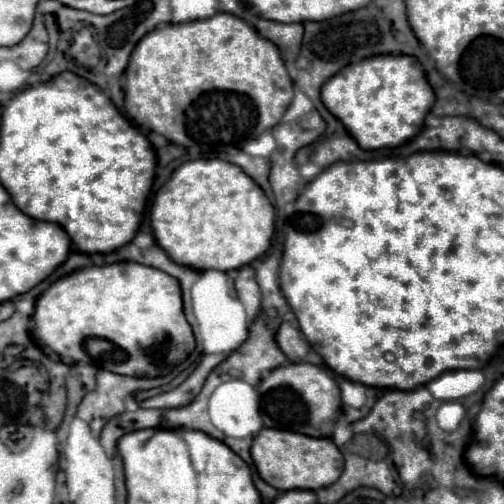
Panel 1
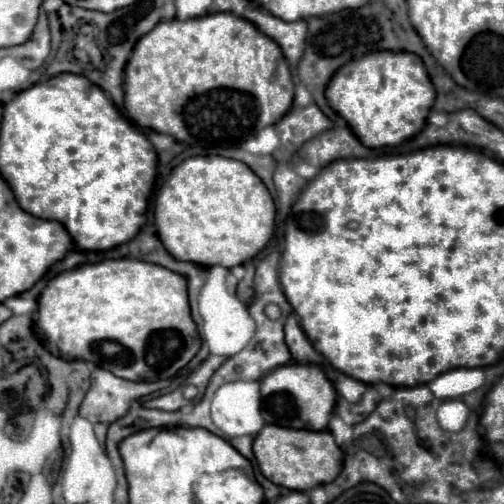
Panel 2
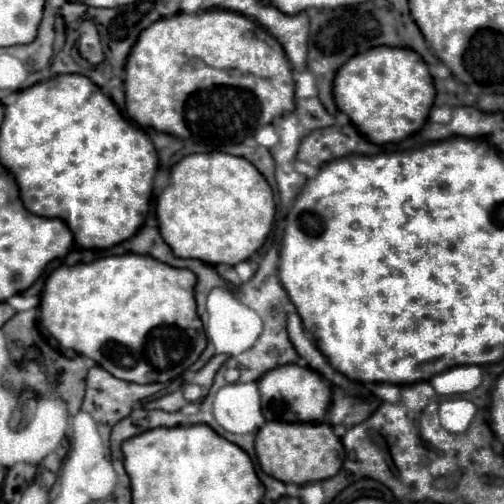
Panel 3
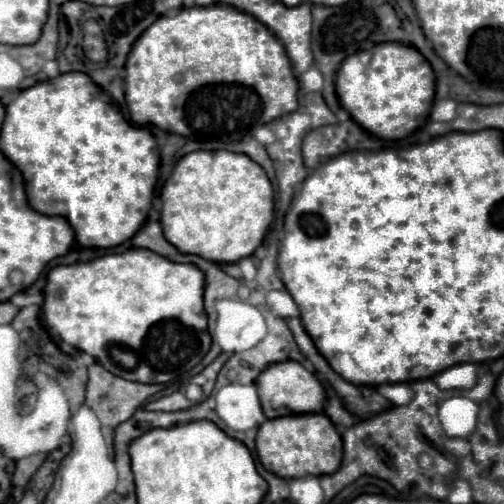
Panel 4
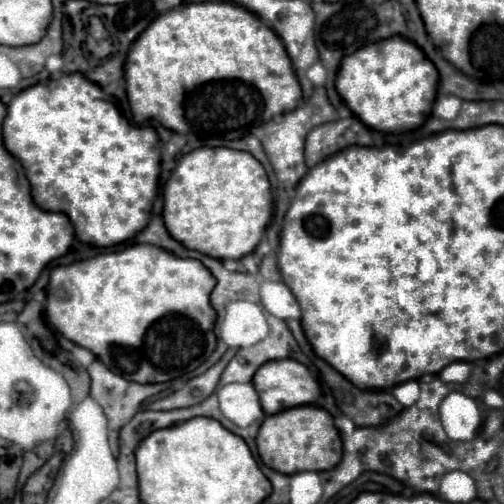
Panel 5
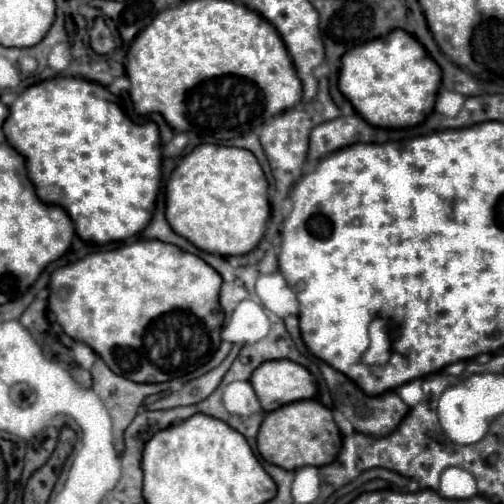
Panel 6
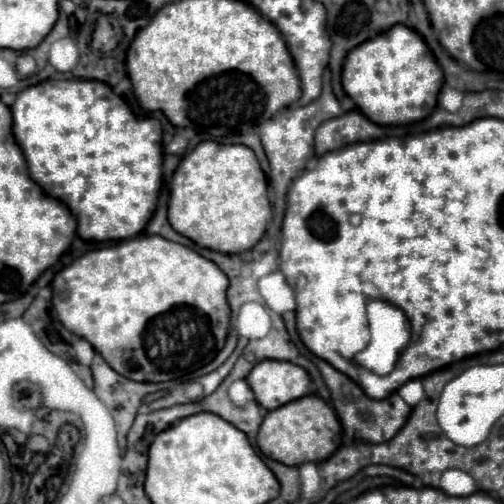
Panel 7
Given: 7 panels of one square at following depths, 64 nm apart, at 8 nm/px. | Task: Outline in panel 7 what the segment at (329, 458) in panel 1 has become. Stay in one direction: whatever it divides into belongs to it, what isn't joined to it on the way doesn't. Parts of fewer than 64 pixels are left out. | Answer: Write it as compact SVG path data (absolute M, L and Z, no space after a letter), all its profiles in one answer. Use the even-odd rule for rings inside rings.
M304 396L300 400L288 402L268 412L258 432L258 448L262 450L262 454L286 466L324 462L336 452L336 446L340 442L342 442L342 426L334 410L318 396Z

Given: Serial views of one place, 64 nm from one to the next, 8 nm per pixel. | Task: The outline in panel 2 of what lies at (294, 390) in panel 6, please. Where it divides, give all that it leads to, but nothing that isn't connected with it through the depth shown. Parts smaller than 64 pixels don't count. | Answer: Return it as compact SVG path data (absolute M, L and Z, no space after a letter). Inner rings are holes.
M316 364L278 366L260 380L260 392L262 392L262 416L266 424L314 432L328 430L328 422L332 418L338 398L334 384Z

